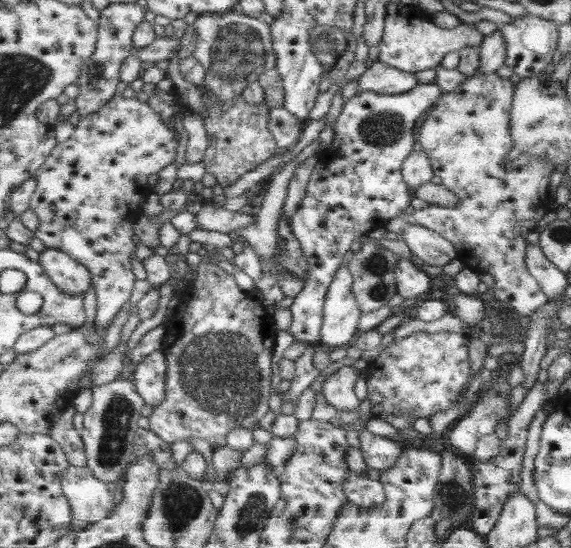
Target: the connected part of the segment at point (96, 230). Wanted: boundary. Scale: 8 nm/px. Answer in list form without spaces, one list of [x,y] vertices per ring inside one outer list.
[[[118,93],[99,111],[89,116],[82,116],[79,124],[76,126],[76,132],[71,138],[64,143],[59,143],[55,147],[54,153],[49,157],[46,165],[37,172],[39,186],[35,196],[33,197],[31,207],[38,213],[39,219],[41,219],[41,227],[36,231],[36,237],[41,239],[47,248],[60,249],[60,251],[69,253],[72,257],[82,262],[93,274],[94,274],[94,287],[97,293],[98,307],[95,324],[99,329],[109,329],[115,319],[119,317],[119,313],[123,311],[123,305],[127,305],[133,297],[133,291],[135,291],[135,285],[137,285],[137,275],[133,271],[133,257],[137,253],[137,243],[135,243],[135,223],[143,213],[145,209],[143,203],[145,199],[154,193],[154,189],[149,185],[149,177],[155,175],[155,173],[161,173],[167,165],[175,163],[177,155],[179,155],[179,132],[173,131],[166,121],[163,121],[161,115],[147,104],[147,102],[139,101],[138,98],[125,98],[123,94]]]

